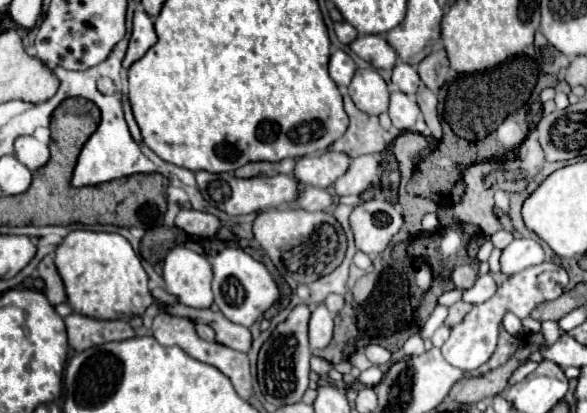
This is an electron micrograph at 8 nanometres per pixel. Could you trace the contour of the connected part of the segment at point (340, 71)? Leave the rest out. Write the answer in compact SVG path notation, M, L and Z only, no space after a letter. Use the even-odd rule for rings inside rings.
M336 50L332 56L330 56L330 66L328 66L328 72L330 72L330 78L340 86L340 88L346 88L356 72L356 64L354 60L344 52L344 50Z

